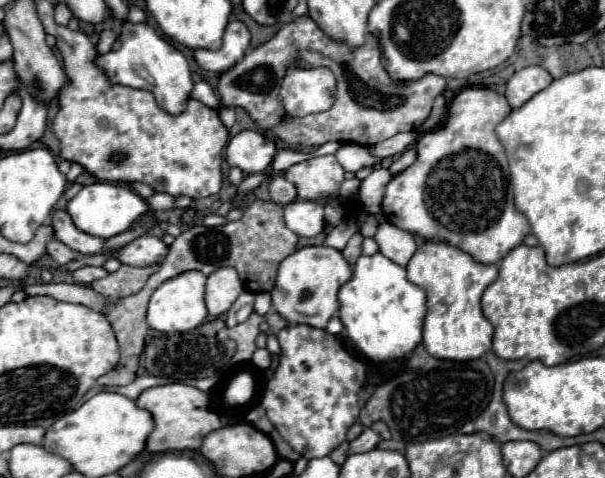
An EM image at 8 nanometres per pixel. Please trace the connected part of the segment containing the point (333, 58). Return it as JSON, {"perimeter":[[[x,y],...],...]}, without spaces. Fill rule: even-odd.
{"perimeter":[[[301,16],[281,26],[271,40],[263,42],[255,50],[249,50],[239,64],[223,72],[219,78],[219,96],[221,106],[245,108],[259,128],[271,130],[279,140],[293,146],[313,148],[329,140],[373,146],[399,132],[419,130],[431,112],[433,100],[445,90],[445,86],[447,80],[437,74],[425,74],[423,78],[413,82],[393,82],[393,78],[389,78],[387,70],[381,64],[381,48],[375,36],[369,36],[363,46],[349,48],[345,42],[329,38],[309,16]],[[293,66],[325,66],[335,74],[335,102],[329,110],[303,118],[285,114],[279,86],[285,72]]]}

